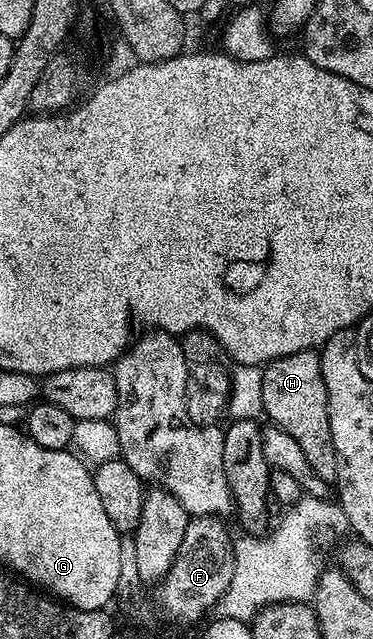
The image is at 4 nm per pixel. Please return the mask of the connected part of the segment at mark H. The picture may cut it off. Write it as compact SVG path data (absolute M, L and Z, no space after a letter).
M316 351L296 352L264 365L263 368L264 415L270 416L272 423L282 428L303 449L311 470L323 482L333 486L337 483L337 455L335 442L331 438L329 425L329 399L327 386L323 382L321 358Z

